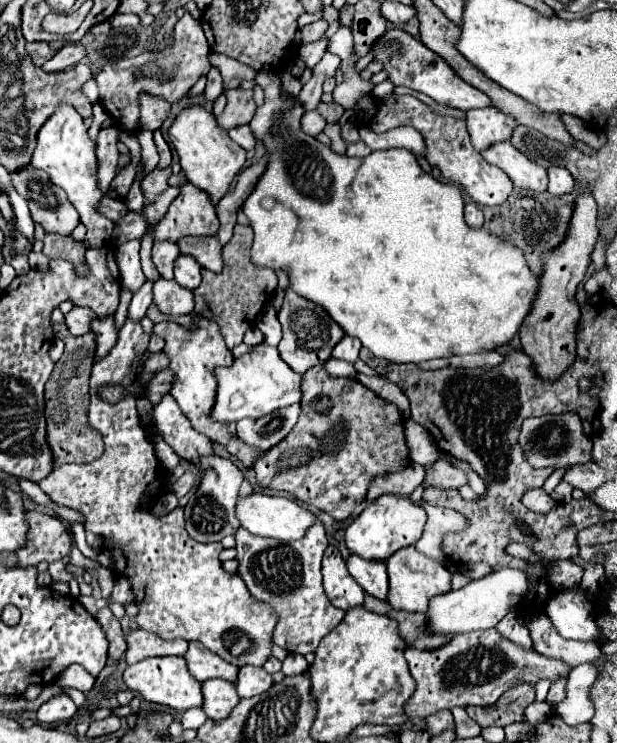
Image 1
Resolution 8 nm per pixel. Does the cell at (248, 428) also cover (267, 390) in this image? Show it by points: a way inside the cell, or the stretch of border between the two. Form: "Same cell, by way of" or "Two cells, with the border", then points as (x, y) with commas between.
Two cells, with the border (237, 422), (246, 418), (258, 419), (259, 417), (270, 415), (277, 409), (300, 402)

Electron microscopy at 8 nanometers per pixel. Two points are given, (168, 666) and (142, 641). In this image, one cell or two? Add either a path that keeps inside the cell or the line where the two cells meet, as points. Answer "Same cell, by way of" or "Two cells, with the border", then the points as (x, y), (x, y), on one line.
Two cells, with the border (128, 665), (140, 663), (141, 661), (147, 660), (151, 657), (184, 657)

